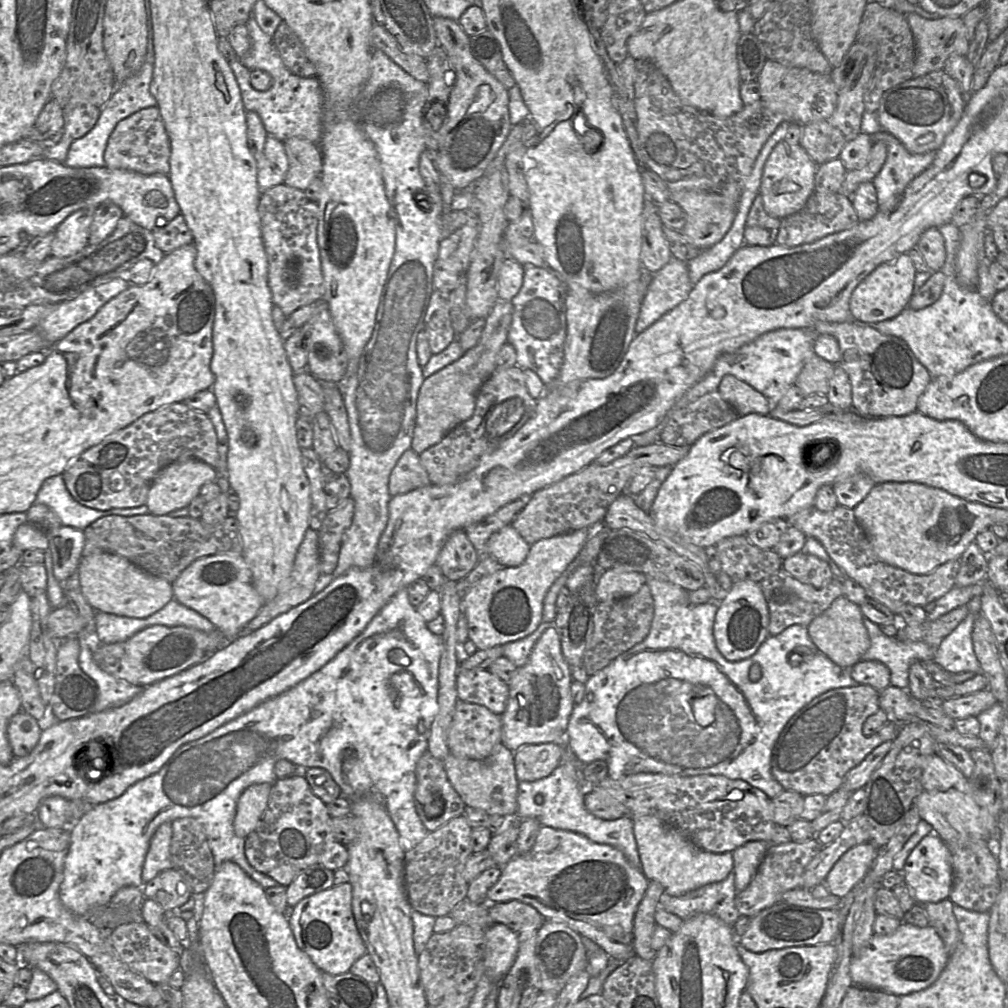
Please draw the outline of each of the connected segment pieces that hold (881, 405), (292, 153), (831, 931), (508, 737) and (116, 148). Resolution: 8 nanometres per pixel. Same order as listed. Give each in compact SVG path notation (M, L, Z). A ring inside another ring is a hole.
M817 322L814 332L833 336L840 348L839 365L847 373L852 394L852 409L862 417L905 416L917 410L920 396L932 380L928 370L916 359L900 338L887 336L871 324Z
M291 137L283 142L289 163L284 184L305 191L322 172L319 145L300 137Z
M780 902L763 909L750 918L745 933L739 938L739 943L755 953L787 947L834 944L838 925L839 914L837 910L806 908Z
M554 626L546 629L534 645L529 659L522 667L518 667L508 683L509 697L504 713L501 715L501 743L512 752L528 744L548 742L561 743L565 740L568 722L574 708L571 695L571 666L565 661L558 632Z
M157 106L141 109L122 119L109 136L104 151L105 166L144 175L170 171L170 141Z

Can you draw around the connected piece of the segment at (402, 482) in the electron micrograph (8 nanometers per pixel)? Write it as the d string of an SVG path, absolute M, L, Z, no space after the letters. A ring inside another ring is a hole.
M411 448L406 450L393 468L389 478L391 496L408 493L432 484L420 462L420 455Z

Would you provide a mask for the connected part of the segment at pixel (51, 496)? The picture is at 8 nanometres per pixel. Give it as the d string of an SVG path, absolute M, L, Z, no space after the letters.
M62 474L52 476L43 482L37 493L36 502L51 508L62 525L80 530L108 515L135 516L149 513L146 504L134 508L112 508L105 511L84 506L72 497Z

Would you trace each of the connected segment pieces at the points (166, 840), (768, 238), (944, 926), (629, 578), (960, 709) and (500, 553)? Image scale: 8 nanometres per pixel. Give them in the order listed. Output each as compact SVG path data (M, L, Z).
M162 824L151 838L149 849L145 856L142 880L148 882L160 872L171 869L170 842L172 837L172 824Z
M759 193L750 208L744 229L744 245L770 246L776 243L781 219L770 216Z
M947 898L940 902L926 903L923 906L929 925L938 933L949 955L952 954L959 941L958 923L953 914L953 902Z
M602 571L595 583L598 602L609 602L631 596L646 584L646 576L637 572Z
M988 689L979 690L961 697L947 699L938 703L945 714L954 720L969 716L978 716L997 702L996 697Z
M507 525L493 533L487 542L487 555L492 556L502 567L521 565L529 551L530 544L512 525Z

